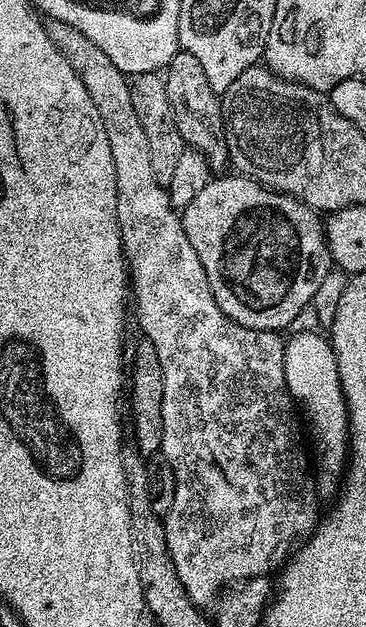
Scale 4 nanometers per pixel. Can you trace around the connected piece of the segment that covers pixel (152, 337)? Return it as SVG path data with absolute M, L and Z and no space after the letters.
M48 19L46 25L49 38L55 43L57 50L61 50L61 54L67 59L69 66L73 66L73 70L79 75L81 82L85 82L85 90L89 90L89 98L93 98L93 106L97 106L97 114L101 114L101 122L105 122L105 130L109 134L109 150L113 150L113 170L117 170L117 218L121 230L123 255L127 257L129 288L133 293L133 300L135 296L135 316L139 319L142 335L149 342L153 342L153 350L157 350L157 358L161 358L161 378L163 379L163 397L161 398L161 418L163 419L161 442L163 447L161 454L167 459L175 475L173 506L169 510L169 514L162 517L165 526L165 542L169 546L173 570L177 572L181 586L185 588L193 603L199 605L200 609L207 610L211 603L214 605L220 599L221 593L224 591L222 588L226 584L236 583L235 585L238 585L240 582L266 577L271 563L275 560L275 555L286 544L293 543L292 545L294 545L310 536L321 519L321 512L315 509L317 480L309 471L309 452L305 447L305 436L301 431L301 424L297 419L291 395L285 386L285 362L283 361L285 340L279 332L253 330L241 326L230 320L221 310L221 306L217 306L217 302L213 298L213 290L209 290L209 278L205 278L205 266L201 266L201 258L197 258L197 250L193 250L189 238L185 238L180 213L171 204L168 189L161 182L157 182L157 178L153 175L153 165L149 159L149 141L146 140L145 130L141 130L141 121L133 110L131 80L127 73L117 70L117 66L113 66L113 62L109 62L105 50L93 46L93 42L89 42L89 38L85 38L85 34L81 34L81 30L73 30L73 26L60 20Z

